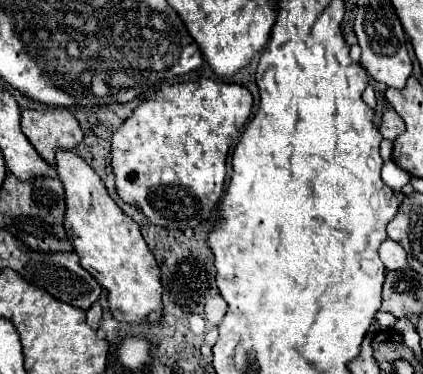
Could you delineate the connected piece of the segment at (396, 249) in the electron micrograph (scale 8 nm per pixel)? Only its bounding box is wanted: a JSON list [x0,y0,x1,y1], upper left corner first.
[379,239,407,271]

